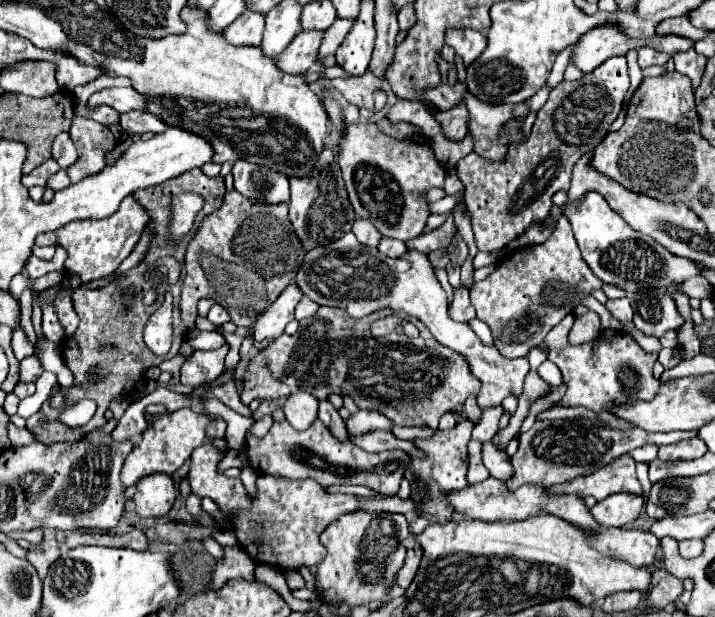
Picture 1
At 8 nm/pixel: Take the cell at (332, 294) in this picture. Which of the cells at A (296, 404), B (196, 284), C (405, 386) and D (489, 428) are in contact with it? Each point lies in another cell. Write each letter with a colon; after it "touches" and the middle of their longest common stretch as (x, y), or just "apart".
A: apart
B: touches (299, 267)
C: touches (450, 349)
D: touches (491, 405)

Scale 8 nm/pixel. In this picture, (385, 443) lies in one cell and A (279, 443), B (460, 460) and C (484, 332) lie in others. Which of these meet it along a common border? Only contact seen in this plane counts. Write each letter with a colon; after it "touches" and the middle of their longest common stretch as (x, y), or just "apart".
A: touches (377, 451)
B: touches (418, 449)
C: apart

